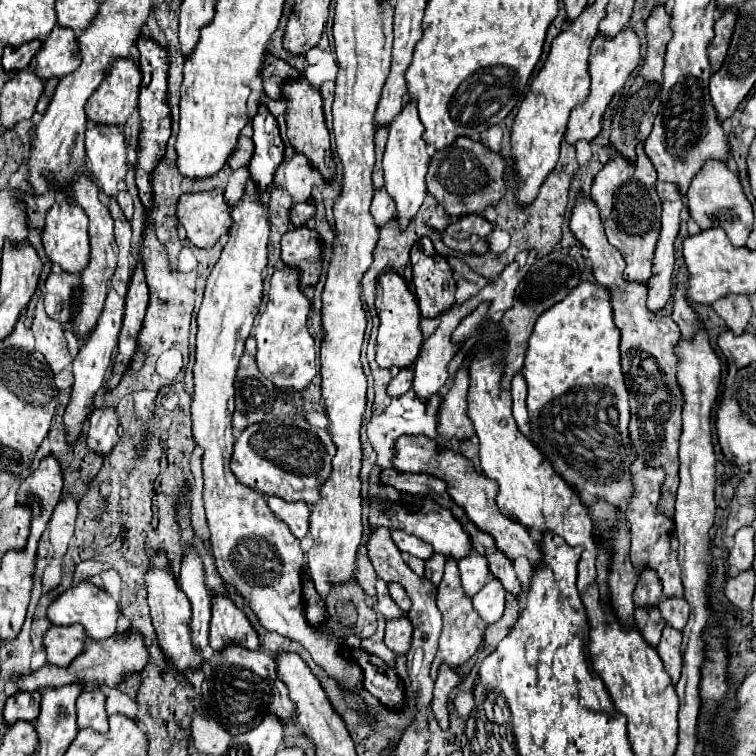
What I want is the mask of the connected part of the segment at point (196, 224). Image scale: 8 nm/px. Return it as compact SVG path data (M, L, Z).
M219 187L211 191L181 195L177 205L177 215L179 215L179 223L183 223L183 227L187 229L187 239L195 247L203 247L203 249L213 247L219 241L219 237L225 235L231 227L231 205L227 205L225 195Z

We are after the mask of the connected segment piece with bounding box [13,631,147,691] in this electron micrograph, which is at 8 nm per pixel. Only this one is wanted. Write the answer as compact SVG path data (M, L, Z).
M129 631L129 633L121 633L115 639L105 639L101 643L93 641L67 669L65 667L53 667L53 665L45 665L43 669L27 675L27 677L19 677L13 679L19 687L19 691L35 691L35 689L43 689L43 687L61 687L73 681L81 681L81 683L99 683L99 685L117 685L125 679L125 675L137 673L141 671L141 667L145 667L147 663L147 651L143 645L141 635L137 635L137 631Z

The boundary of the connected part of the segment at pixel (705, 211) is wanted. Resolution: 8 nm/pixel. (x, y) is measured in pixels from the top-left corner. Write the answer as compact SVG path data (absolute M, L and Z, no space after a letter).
M707 159L705 165L701 167L701 171L695 175L685 197L687 197L687 209L689 209L691 219L703 231L711 229L711 227L723 227L729 241L735 247L745 245L745 241L751 233L751 225L753 225L753 205L743 191L743 183L739 179L739 173L731 171L727 161Z

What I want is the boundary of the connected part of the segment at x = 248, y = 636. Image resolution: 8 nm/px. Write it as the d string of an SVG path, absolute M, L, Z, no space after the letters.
M213 597L209 645L215 653L223 651L229 645L241 645L249 651L259 651L261 647L257 631L229 597Z

